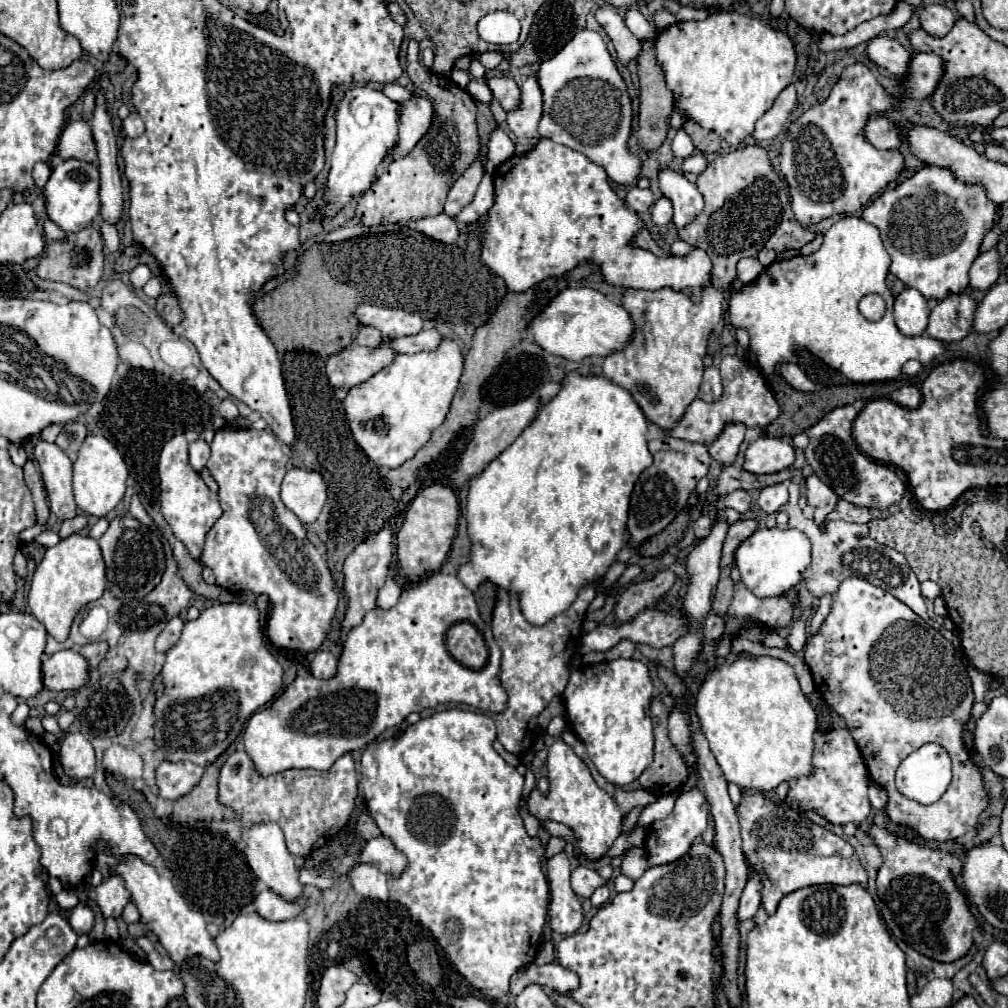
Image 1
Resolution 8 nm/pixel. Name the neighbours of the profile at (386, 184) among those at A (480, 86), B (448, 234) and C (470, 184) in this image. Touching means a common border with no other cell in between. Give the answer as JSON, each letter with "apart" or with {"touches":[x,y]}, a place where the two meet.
{"A":{"touches":[469,95]},"B":{"touches":[428,216]},"C":{"touches":[456,179]}}

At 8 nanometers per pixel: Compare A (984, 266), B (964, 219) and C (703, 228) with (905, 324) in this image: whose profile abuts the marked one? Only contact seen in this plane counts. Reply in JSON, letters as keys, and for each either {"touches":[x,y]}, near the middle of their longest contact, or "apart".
{"A":"apart","B":{"touches":[918,291]},"C":"apart"}

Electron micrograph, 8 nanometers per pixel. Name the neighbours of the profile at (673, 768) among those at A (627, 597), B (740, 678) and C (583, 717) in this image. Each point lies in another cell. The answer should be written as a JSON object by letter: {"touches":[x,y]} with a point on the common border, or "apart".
{"A":"apart","B":"apart","C":{"touches":[653,738]}}

